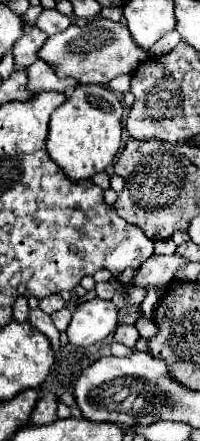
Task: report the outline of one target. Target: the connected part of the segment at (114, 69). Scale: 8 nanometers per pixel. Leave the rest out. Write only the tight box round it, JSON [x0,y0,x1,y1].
[37,17,149,85]

